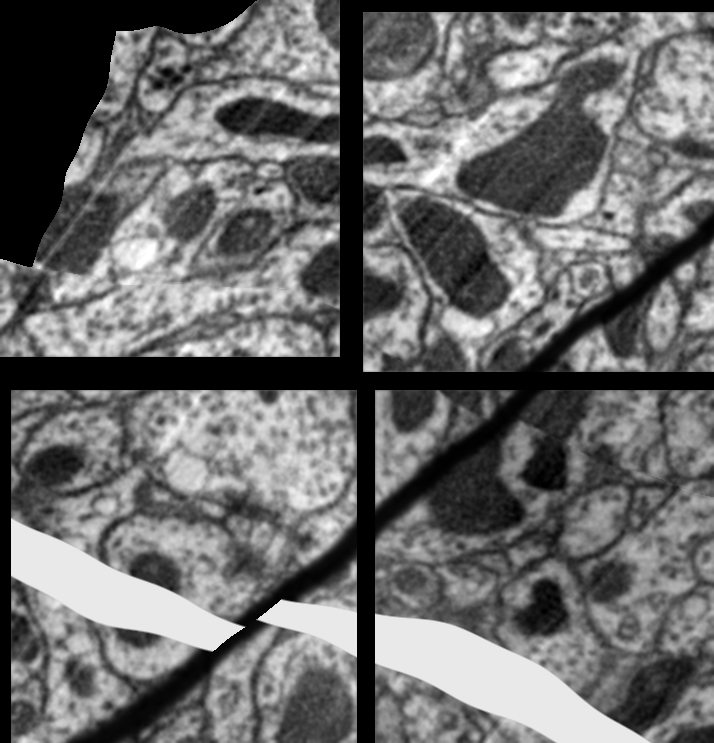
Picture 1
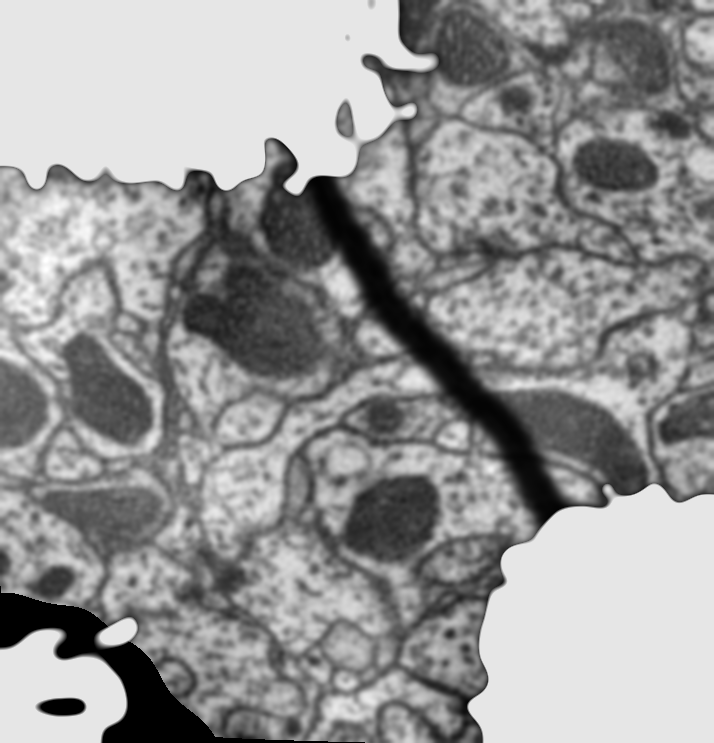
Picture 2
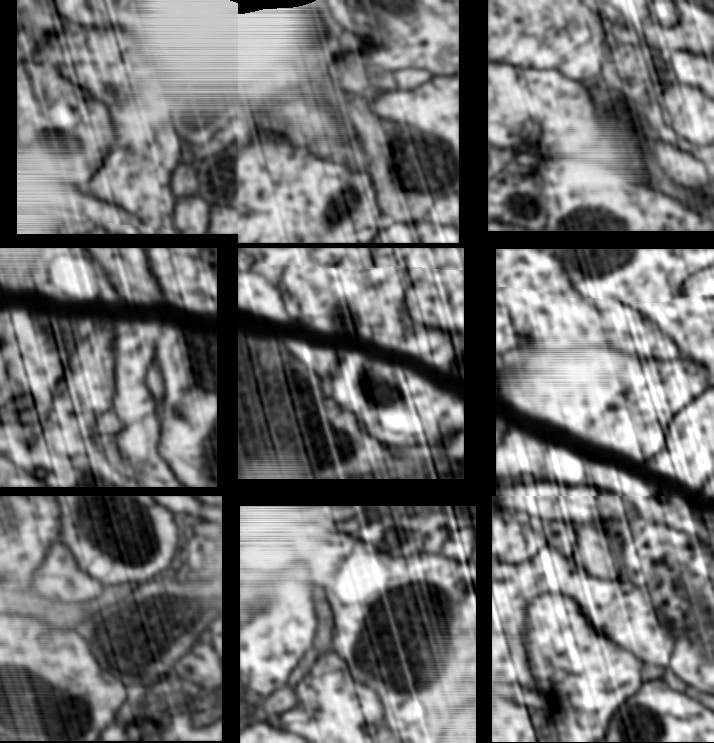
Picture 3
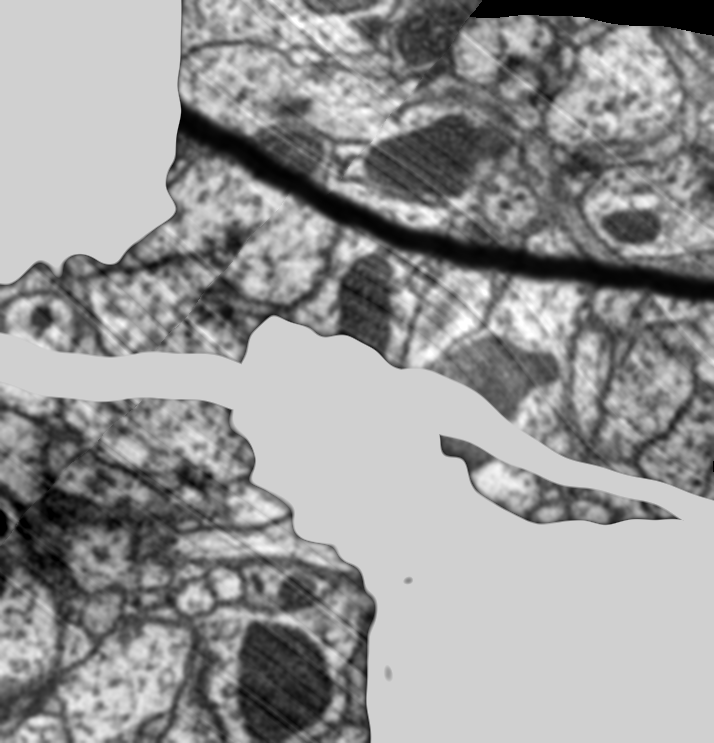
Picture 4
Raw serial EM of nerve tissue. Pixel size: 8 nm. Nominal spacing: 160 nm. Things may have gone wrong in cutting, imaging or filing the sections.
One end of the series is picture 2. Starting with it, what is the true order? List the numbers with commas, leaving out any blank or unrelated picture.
2, 3, 4, 1

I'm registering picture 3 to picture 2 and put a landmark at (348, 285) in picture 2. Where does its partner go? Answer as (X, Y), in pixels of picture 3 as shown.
(319, 373)

